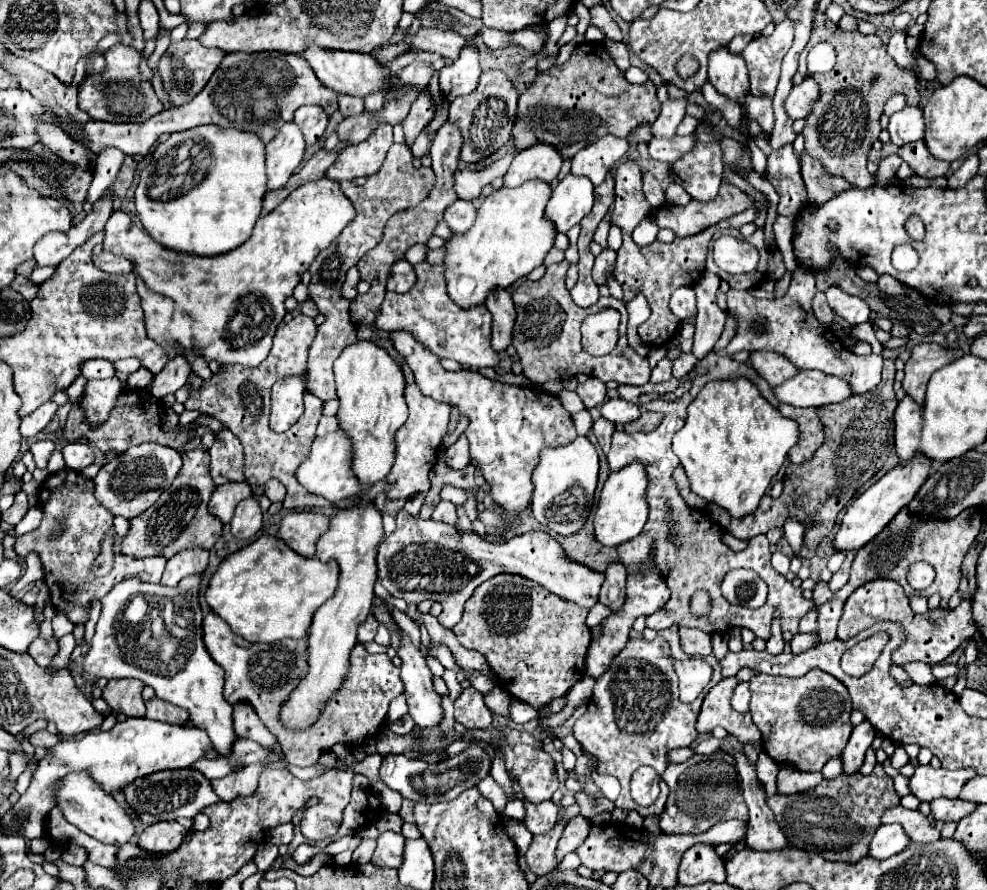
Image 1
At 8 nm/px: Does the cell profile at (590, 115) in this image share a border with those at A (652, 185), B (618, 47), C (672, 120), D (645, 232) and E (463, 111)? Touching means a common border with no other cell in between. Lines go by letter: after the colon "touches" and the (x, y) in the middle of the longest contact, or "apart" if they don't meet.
A: apart
B: touches (611, 57)
C: touches (658, 114)
D: apart
E: touches (515, 114)

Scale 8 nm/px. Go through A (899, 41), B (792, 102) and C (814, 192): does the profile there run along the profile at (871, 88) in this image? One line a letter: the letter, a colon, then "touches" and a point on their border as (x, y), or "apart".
A: touches (895, 60)
B: touches (818, 94)
C: touches (823, 165)

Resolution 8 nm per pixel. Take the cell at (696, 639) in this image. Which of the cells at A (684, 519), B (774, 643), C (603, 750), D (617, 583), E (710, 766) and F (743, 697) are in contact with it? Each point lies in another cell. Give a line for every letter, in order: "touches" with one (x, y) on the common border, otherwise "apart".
A: touches (701, 630)
B: apart
C: touches (679, 643)
D: apart
E: apart
F: apart

